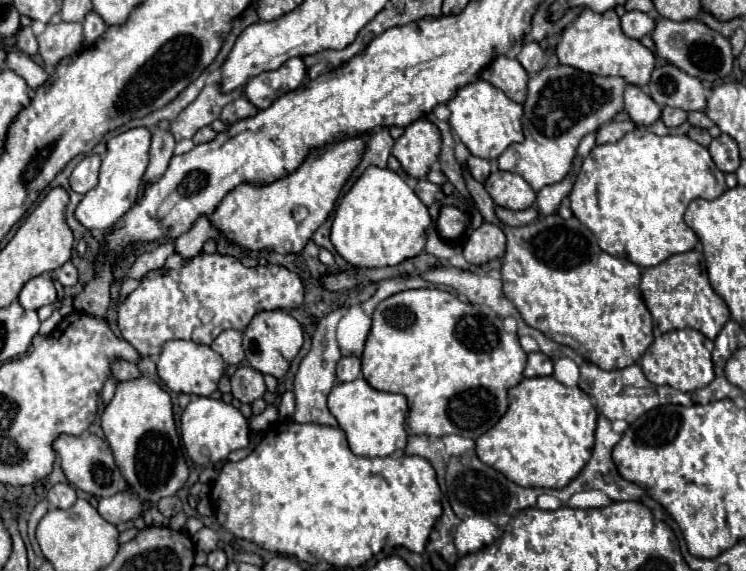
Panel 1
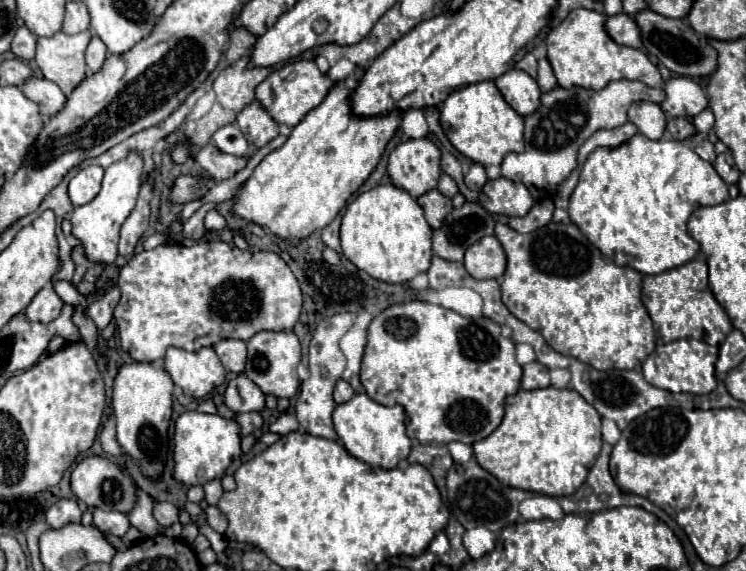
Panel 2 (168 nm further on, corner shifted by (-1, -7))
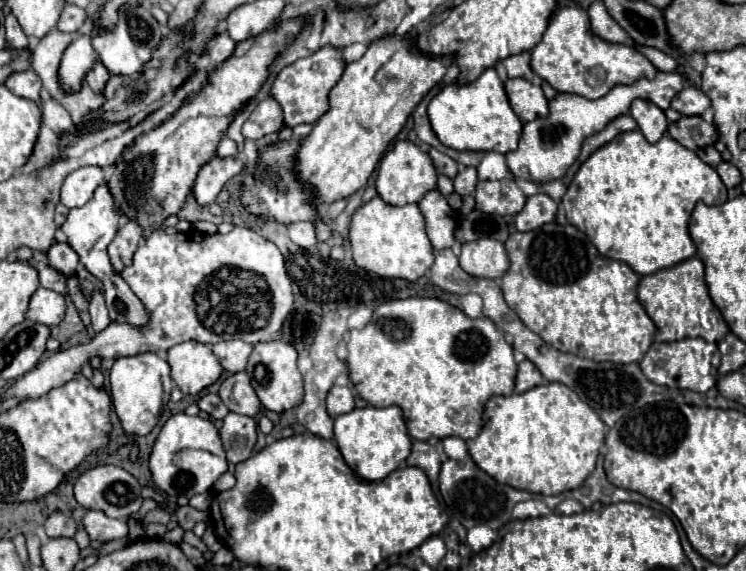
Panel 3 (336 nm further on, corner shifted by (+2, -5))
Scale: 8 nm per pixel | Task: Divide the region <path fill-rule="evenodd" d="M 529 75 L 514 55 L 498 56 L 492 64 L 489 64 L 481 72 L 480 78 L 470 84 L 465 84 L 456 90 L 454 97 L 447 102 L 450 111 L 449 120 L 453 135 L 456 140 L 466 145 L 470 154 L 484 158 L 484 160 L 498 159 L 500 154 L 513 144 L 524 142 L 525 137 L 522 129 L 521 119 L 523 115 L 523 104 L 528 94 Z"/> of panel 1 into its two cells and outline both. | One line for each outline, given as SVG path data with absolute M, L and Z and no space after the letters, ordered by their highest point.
M514 55L498 56L481 72L480 78L496 86L510 100L524 104L528 94L529 75Z
M479 78L458 88L447 105L450 111L447 122L453 135L466 145L473 156L484 160L498 159L508 146L525 140L521 124L523 105L510 100L504 92L484 79Z

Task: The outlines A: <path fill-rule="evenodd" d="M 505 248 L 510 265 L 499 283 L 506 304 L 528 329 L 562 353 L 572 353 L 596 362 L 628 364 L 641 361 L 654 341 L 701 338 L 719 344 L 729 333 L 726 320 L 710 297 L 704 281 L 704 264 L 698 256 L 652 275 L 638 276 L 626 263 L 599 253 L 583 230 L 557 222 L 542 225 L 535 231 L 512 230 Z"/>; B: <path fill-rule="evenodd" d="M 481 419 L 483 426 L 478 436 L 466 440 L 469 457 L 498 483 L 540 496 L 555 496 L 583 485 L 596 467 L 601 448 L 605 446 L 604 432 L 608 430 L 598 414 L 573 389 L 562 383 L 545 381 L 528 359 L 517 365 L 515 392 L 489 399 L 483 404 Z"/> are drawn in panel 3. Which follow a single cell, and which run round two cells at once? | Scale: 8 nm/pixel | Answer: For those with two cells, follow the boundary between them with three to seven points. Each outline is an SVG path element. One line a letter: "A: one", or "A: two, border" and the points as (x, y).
A: two, border (641, 276), (638, 279), (636, 296), (655, 327), (654, 340)
B: two, border (546, 381), (527, 388), (522, 392), (515, 392)

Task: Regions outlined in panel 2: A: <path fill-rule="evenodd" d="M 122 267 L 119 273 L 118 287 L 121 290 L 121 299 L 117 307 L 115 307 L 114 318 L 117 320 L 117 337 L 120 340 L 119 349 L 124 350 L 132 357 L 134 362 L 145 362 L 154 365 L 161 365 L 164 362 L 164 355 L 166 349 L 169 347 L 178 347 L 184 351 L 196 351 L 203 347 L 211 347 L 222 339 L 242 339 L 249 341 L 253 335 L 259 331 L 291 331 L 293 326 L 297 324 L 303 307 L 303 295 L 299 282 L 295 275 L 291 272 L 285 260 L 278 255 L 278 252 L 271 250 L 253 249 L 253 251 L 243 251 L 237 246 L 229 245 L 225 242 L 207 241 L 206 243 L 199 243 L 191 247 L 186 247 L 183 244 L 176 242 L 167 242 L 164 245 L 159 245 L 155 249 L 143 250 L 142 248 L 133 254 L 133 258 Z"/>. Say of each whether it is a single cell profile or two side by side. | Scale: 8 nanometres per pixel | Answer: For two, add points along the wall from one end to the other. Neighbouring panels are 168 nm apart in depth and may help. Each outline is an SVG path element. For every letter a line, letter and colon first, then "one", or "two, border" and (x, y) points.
A: one

